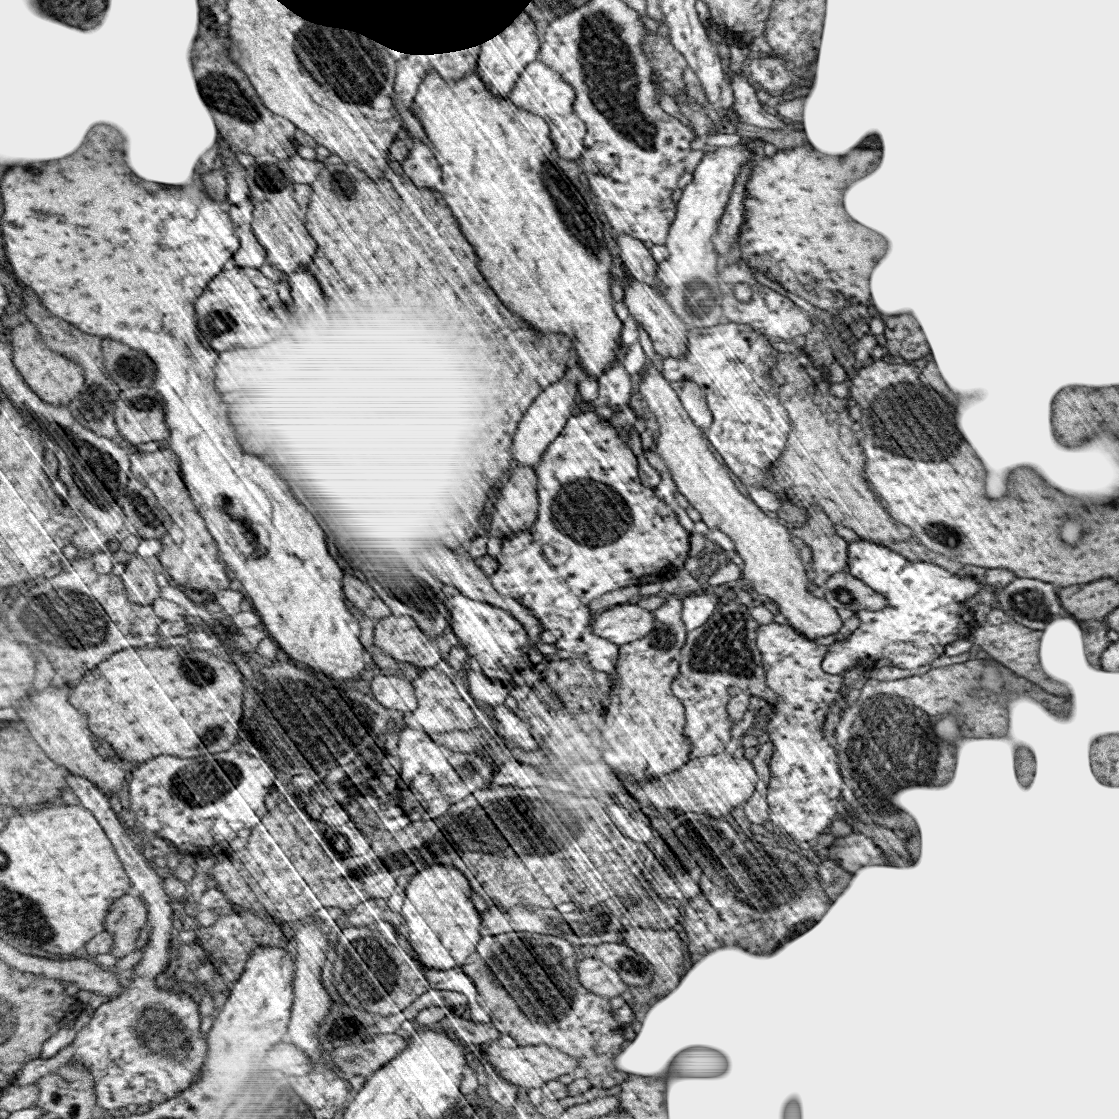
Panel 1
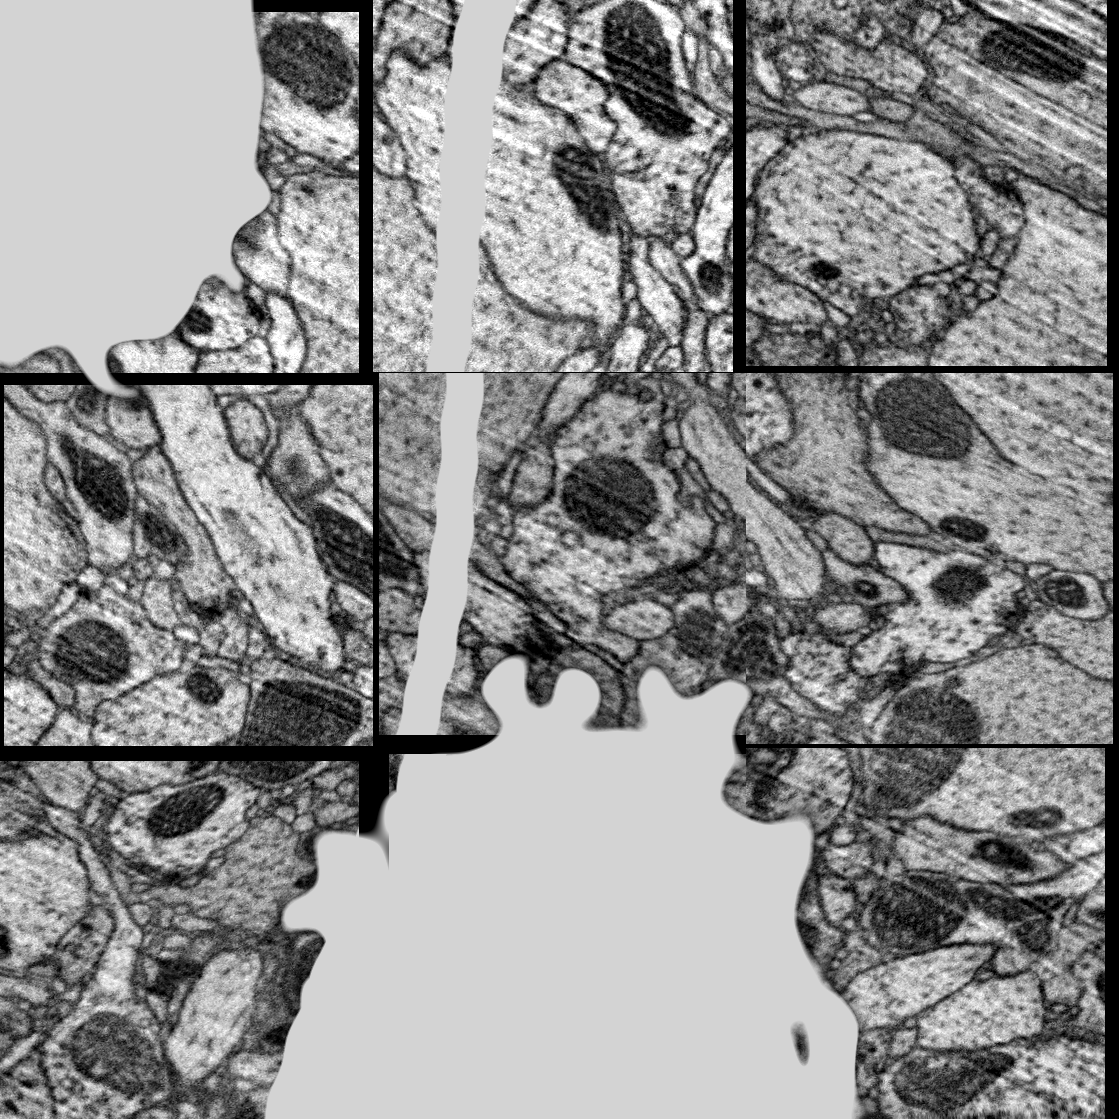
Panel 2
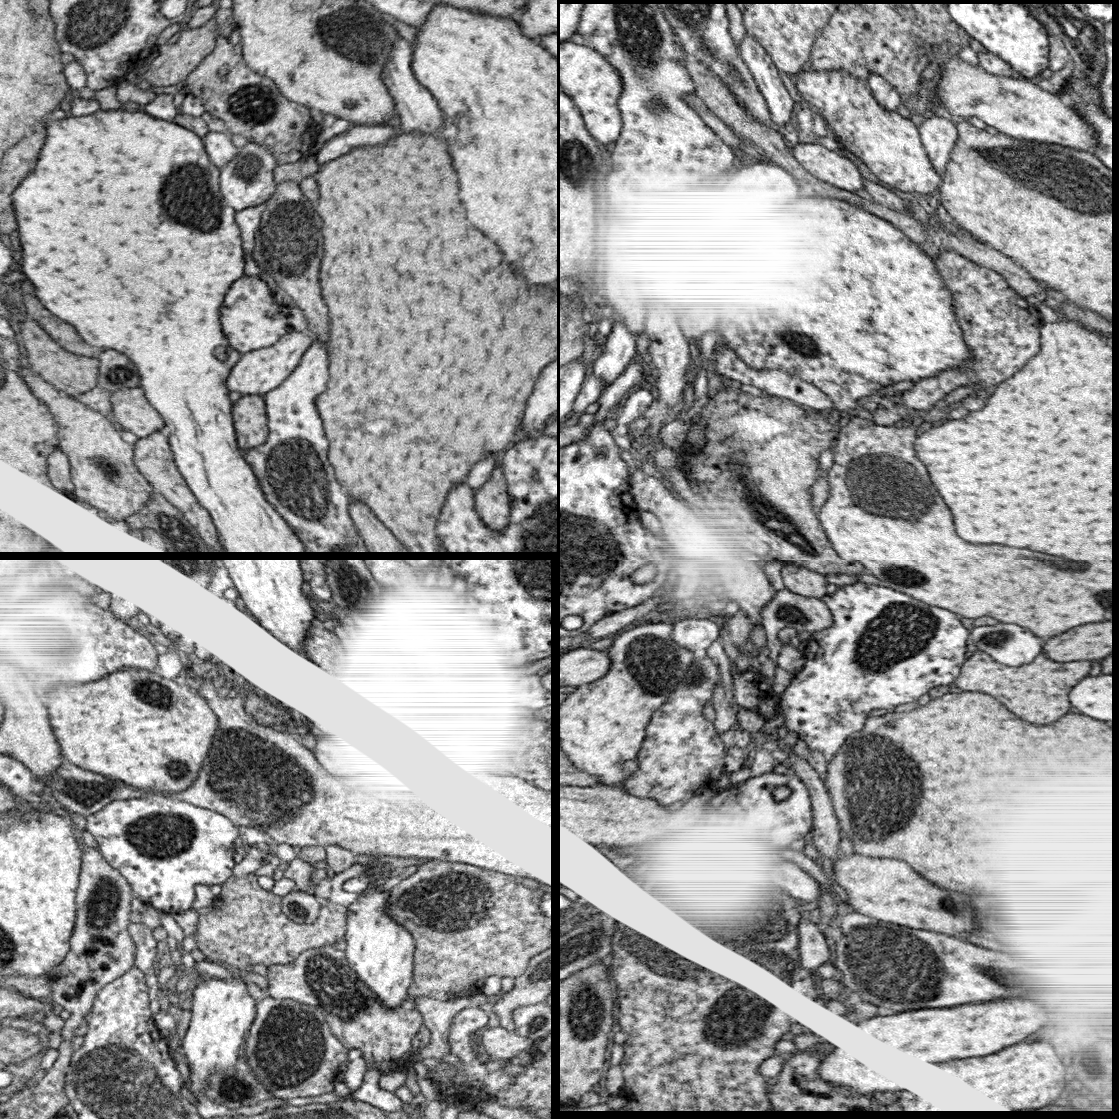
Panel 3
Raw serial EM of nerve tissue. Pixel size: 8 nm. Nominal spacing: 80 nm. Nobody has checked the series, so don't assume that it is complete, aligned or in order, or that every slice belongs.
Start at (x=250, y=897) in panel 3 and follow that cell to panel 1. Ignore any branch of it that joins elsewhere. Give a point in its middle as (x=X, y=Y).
(x=518, y=847)

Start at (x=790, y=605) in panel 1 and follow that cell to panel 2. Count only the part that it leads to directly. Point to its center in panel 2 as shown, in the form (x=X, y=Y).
(x=797, y=569)

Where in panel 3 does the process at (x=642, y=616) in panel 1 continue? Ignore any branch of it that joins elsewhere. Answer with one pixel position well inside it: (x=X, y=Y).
(x=579, y=667)

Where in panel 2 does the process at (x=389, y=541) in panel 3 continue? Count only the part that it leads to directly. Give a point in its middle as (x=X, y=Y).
(x=420, y=536)

